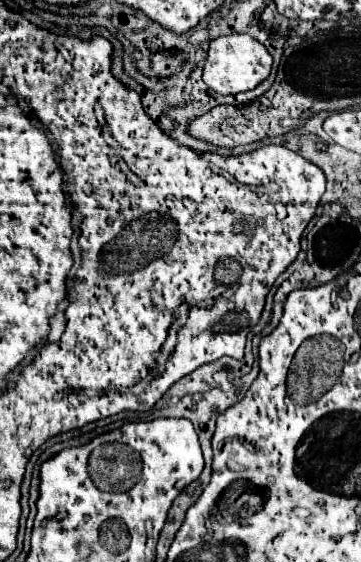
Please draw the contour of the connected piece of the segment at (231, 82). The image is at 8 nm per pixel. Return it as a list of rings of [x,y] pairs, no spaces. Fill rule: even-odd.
[[[229,34],[229,36],[219,36],[211,40],[209,46],[209,56],[207,56],[207,68],[203,70],[203,82],[219,92],[219,94],[239,94],[253,90],[259,86],[271,72],[273,58],[267,52],[263,44],[259,44],[255,38],[247,34]]]

